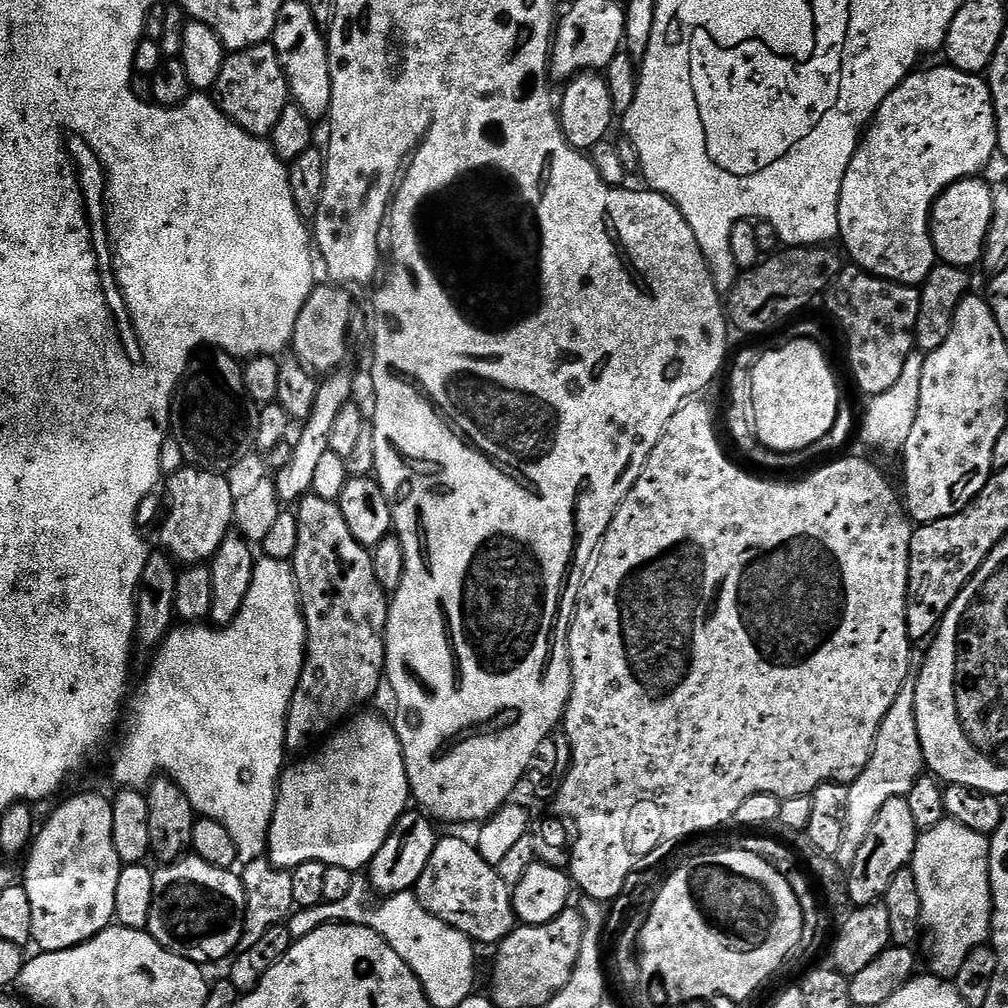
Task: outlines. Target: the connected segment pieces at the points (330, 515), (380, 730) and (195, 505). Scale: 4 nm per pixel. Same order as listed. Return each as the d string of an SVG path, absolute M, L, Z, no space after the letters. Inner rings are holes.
M309 494L298 501L294 511L298 522L298 546L290 563L296 576L308 644L304 648L304 669L288 707L284 746L289 753L304 754L337 726L343 725L353 713L363 709L367 700L374 699L380 684L382 688L386 676L384 628L388 624L390 596L382 590L378 578L374 576L371 551L363 548L354 534L350 534L350 526L346 526L346 518L342 518L337 501Z
M368 711L353 715L315 751L297 759L300 760L297 764L289 763L280 773L266 853L274 867L291 870L302 862L322 862L329 868L345 868L354 874L359 873L359 868L364 870L371 865L372 859L378 850L382 850L386 838L392 833L392 828L409 807L408 775L396 725L389 717L387 720Z
M185 466L169 475L168 517L160 528L159 547L181 565L211 561L234 528L236 496L227 475Z

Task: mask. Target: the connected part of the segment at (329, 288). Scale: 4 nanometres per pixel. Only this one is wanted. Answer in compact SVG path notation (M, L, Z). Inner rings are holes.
M320 282L315 285L302 306L302 314L298 314L298 322L294 322L294 334L292 335L291 351L297 359L300 359L307 368L316 374L331 374L341 367L340 364L348 356L348 331L352 328L352 315L356 308L352 305L352 296L347 287L336 282Z

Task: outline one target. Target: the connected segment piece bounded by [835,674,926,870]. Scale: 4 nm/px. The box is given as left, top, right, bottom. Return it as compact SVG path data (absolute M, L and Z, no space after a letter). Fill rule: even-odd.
M910 674L906 682L902 682L898 698L894 698L890 714L882 718L882 726L878 730L870 754L870 762L862 770L862 774L858 774L858 778L848 785L846 826L842 834L842 846L838 846L838 854L835 857L838 866L846 870L851 868L854 858L858 858L858 849L862 847L862 842L866 842L866 834L870 834L870 826L874 826L874 818L878 818L878 810L882 810L883 804L890 802L890 798L907 796L925 768L922 742L918 738L916 677Z

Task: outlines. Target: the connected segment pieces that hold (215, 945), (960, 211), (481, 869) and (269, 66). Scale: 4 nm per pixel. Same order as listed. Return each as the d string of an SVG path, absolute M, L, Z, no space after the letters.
M189 854L175 864L157 867L152 877L154 902L150 902L150 922L146 931L162 947L201 966L208 966L211 960L227 961L239 949L246 914L246 894L243 879L235 871L215 868L210 866L210 862L202 862L195 854Z
M984 178L959 180L948 187L932 207L930 231L936 255L943 263L959 268L971 269L972 264L979 265L984 254L986 234L990 230L990 220L994 202L992 184Z
M441 835L434 846L434 854L430 854L430 862L426 862L426 870L422 870L422 878L418 878L414 889L417 902L434 918L441 919L451 927L461 931L477 945L499 945L518 926L516 911L512 905L512 888L508 887L497 872L497 865L489 862L487 855L481 852L475 843L467 844L460 836Z
M271 42L255 44L224 57L222 74L214 89L214 99L229 120L252 136L271 137L282 110L290 102L288 79L278 62L276 48Z

